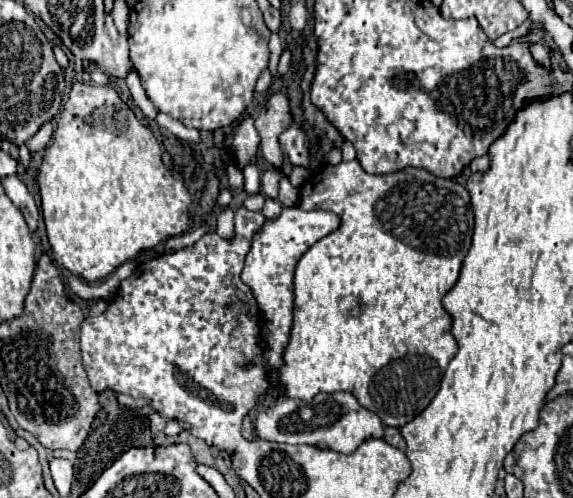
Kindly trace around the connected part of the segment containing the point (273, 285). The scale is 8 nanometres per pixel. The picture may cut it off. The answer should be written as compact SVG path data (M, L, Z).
M297 206L283 208L279 218L265 220L263 228L259 228L251 240L251 250L245 258L245 268L241 272L241 280L251 288L259 312L261 312L261 342L263 342L263 358L269 370L279 370L283 366L283 350L289 340L291 324L293 324L293 272L299 258L323 236L331 234L339 228L339 216L327 210L311 210L305 212Z

